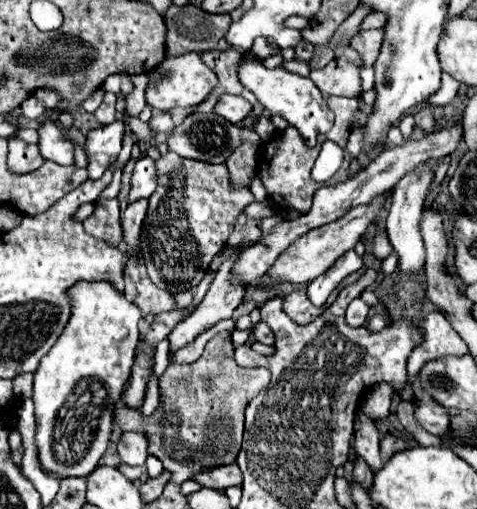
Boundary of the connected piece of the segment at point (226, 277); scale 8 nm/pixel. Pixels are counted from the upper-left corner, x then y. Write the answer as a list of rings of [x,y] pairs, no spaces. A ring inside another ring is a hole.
[[[233,255],[229,261],[225,261],[219,267],[219,273],[215,281],[211,283],[205,299],[199,303],[199,307],[183,321],[171,335],[167,335],[169,341],[169,351],[179,351],[187,343],[191,343],[197,335],[203,331],[211,329],[217,321],[229,319],[235,311],[235,307],[241,303],[245,285],[235,285],[231,283],[231,267],[237,255]]]

